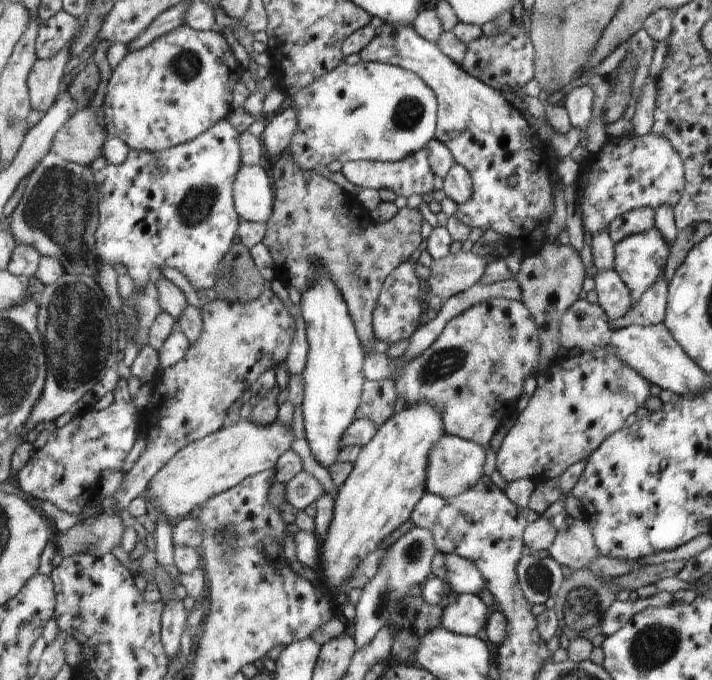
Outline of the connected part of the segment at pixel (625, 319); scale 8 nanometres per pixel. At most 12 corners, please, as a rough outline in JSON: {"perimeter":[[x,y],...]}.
{"perimeter":[[659,278],[615,328],[663,322],[668,283]]}

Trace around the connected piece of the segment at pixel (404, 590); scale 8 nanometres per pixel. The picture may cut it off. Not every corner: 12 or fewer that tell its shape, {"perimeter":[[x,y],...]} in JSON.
{"perimeter":[[414,527],[388,547],[355,604],[364,648],[431,574],[437,542]]}

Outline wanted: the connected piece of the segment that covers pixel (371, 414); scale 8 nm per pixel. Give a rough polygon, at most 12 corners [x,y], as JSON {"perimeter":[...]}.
{"perimeter":[[394,380],[364,381],[355,420],[376,430],[390,420],[398,400]]}

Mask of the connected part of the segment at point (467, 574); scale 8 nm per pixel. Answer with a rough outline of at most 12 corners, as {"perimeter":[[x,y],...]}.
{"perimeter":[[444,555],[451,590],[478,595],[487,581],[475,562]]}

